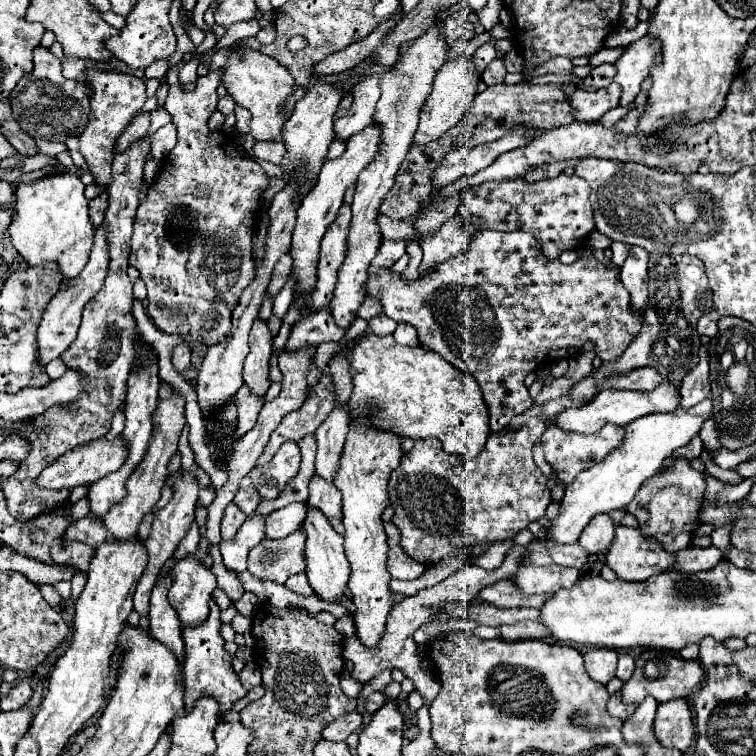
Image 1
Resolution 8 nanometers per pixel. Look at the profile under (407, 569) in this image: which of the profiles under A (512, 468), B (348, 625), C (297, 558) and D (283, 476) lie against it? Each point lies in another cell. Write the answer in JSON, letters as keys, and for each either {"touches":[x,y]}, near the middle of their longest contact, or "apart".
{"A":{"touches":[403,548]},"B":"apart","C":"apart","D":"apart"}

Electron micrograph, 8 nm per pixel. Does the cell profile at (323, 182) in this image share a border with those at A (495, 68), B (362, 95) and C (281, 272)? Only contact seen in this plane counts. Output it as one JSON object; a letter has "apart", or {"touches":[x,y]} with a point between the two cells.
{"A":"apart","B":{"touches":[358,131]},"C":{"touches":[292,259]}}

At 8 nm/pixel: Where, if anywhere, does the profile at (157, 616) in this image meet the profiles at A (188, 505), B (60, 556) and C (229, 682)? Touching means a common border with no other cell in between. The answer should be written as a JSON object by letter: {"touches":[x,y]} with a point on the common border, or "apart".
{"A":{"touches":[150,597]},"B":"apart","C":{"touches":[183,642]}}

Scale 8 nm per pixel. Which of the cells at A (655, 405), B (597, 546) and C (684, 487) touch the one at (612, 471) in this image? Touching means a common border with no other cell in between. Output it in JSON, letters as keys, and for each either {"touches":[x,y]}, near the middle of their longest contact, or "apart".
{"A":{"touches":[652,414]},"B":{"touches":[589,521]},"C":{"touches":[641,485]}}

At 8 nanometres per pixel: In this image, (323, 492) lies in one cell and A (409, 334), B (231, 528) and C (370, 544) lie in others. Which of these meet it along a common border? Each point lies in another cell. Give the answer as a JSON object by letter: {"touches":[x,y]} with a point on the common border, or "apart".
{"A":"apart","B":"apart","C":{"touches":[341,506]}}

